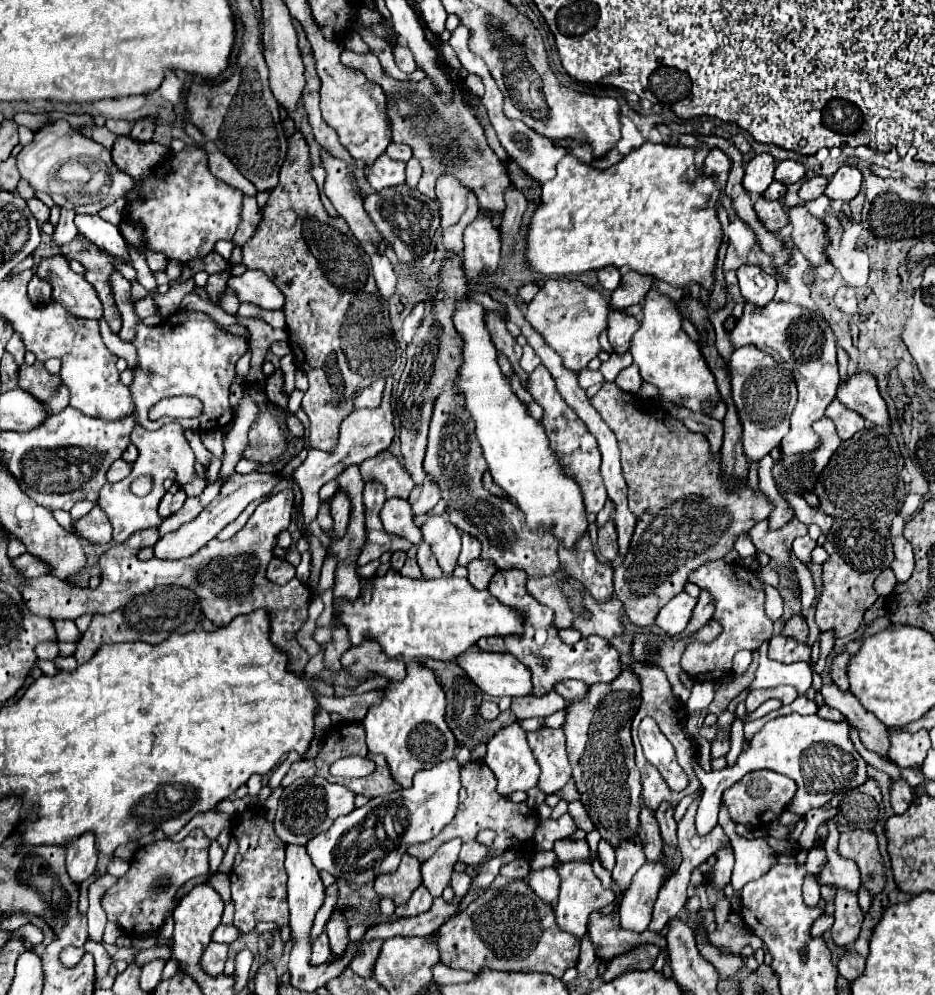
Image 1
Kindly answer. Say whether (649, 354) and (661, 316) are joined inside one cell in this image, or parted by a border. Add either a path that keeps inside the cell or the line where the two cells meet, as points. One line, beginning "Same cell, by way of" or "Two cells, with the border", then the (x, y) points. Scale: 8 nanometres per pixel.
Same cell, by way of (664, 336)

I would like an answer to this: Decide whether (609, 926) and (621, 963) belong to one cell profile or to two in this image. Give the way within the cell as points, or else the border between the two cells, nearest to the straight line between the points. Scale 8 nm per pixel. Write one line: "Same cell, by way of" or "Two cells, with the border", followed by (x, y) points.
Two cells, with the border (607, 962), (617, 957), (617, 955), (629, 952), (631, 949), (633, 949), (633, 947), (639, 945), (653, 944), (659, 947), (660, 950)

